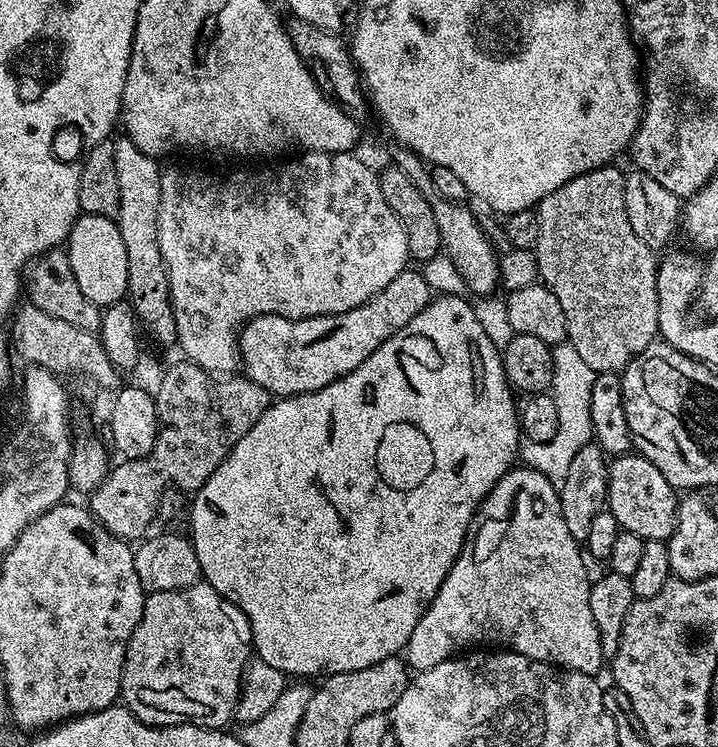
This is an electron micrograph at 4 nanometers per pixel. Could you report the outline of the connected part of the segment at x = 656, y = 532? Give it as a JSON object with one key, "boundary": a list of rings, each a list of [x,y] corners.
{"boundary":[[[625,454],[615,457],[608,465],[607,511],[614,514],[621,529],[633,532],[646,540],[667,541],[674,534],[678,492],[662,478],[662,470],[645,456]]]}

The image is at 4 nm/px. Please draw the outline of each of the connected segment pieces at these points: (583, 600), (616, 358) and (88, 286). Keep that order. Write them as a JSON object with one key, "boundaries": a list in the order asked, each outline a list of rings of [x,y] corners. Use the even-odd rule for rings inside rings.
{"boundaries":[[[[514,466],[498,483],[490,490],[490,494],[480,503],[478,519],[474,524],[474,531],[470,539],[465,543],[464,549],[460,551],[459,558],[454,562],[450,574],[442,582],[434,602],[422,614],[418,626],[414,626],[414,634],[410,634],[406,649],[406,663],[409,669],[416,672],[430,670],[430,666],[438,666],[438,662],[446,662],[453,659],[465,650],[472,650],[475,644],[496,644],[501,649],[509,652],[517,652],[526,658],[541,660],[547,664],[554,664],[557,668],[567,668],[570,672],[581,672],[587,676],[596,676],[599,668],[605,667],[606,658],[602,654],[602,638],[598,638],[598,626],[594,626],[594,614],[590,611],[590,575],[588,568],[584,565],[586,561],[585,553],[582,551],[581,541],[570,534],[570,529],[566,526],[566,518],[562,518],[562,502],[557,485],[546,474],[527,466]]],[[[605,166],[595,168],[554,190],[554,194],[546,194],[535,209],[538,214],[538,242],[534,249],[540,280],[550,290],[550,294],[556,295],[558,302],[562,305],[562,311],[566,313],[566,326],[568,327],[567,343],[578,350],[578,354],[589,366],[597,372],[623,373],[624,367],[634,359],[646,346],[650,346],[657,339],[660,327],[658,326],[658,278],[656,277],[656,266],[658,263],[657,253],[638,234],[634,234],[634,226],[630,226],[630,218],[626,218],[626,186],[624,185],[625,173],[619,172],[616,166]]],[[[89,212],[77,216],[66,241],[66,251],[70,258],[70,270],[87,300],[103,310],[127,297],[126,245],[113,217]]]]}

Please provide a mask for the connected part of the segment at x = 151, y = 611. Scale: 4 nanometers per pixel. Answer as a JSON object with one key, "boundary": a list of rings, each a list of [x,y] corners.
{"boundary":[[[201,582],[189,588],[179,588],[178,590],[166,590],[165,592],[150,592],[145,595],[142,618],[126,646],[126,658],[124,659],[124,669],[120,679],[120,695],[123,707],[132,712],[136,719],[142,724],[151,724],[158,728],[173,728],[176,724],[193,724],[199,728],[223,729],[224,724],[233,719],[233,712],[236,708],[237,700],[240,699],[241,681],[244,678],[245,668],[250,661],[250,649],[252,648],[252,631],[250,621],[246,614],[236,604],[231,604],[225,596],[218,594],[214,586],[206,582]]]}

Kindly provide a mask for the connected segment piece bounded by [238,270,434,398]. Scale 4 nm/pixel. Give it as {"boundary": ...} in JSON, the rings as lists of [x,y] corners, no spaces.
{"boundary":[[[412,271],[398,274],[386,290],[378,290],[378,294],[365,304],[342,314],[301,320],[282,318],[278,314],[255,316],[240,329],[238,337],[243,371],[248,379],[258,382],[258,386],[276,398],[317,392],[330,386],[330,382],[362,366],[362,362],[366,362],[386,338],[398,334],[414,314],[421,312],[434,299],[427,278]]]}

